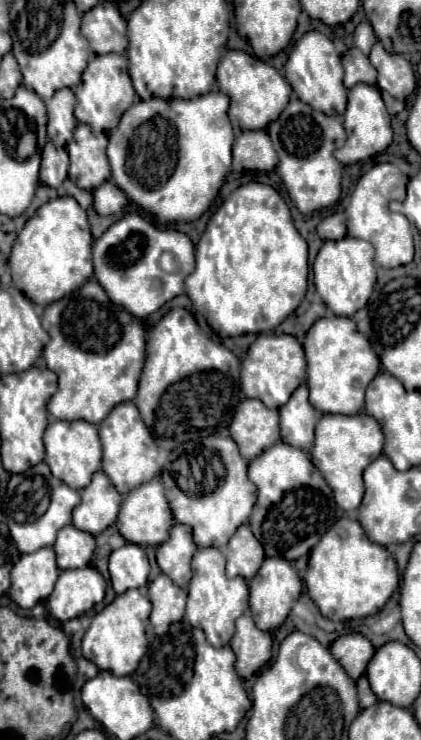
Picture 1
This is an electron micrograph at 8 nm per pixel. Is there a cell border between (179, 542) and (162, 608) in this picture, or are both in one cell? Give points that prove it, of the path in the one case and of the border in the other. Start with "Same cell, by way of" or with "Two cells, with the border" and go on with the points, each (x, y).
Two cells, with the border (162, 573), (169, 576), (169, 578), (171, 578), (171, 580), (177, 586), (179, 586), (179, 588), (187, 590)

